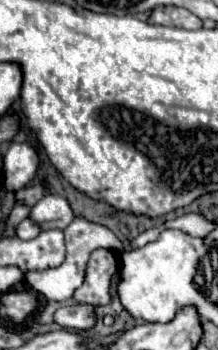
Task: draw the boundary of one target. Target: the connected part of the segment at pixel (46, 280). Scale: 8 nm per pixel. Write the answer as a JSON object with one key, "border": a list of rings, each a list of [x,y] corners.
{"border":[[[74,218],[72,224],[64,230],[64,240],[66,240],[66,260],[62,262],[62,266],[58,268],[50,268],[50,270],[42,270],[42,272],[32,272],[30,276],[26,276],[26,282],[38,290],[42,296],[46,296],[48,300],[70,300],[72,294],[82,286],[82,280],[86,278],[86,264],[90,260],[90,254],[98,248],[106,248],[106,250],[114,250],[114,252],[122,252],[124,246],[122,242],[106,228],[106,226],[98,226],[92,224],[84,218]]]}

